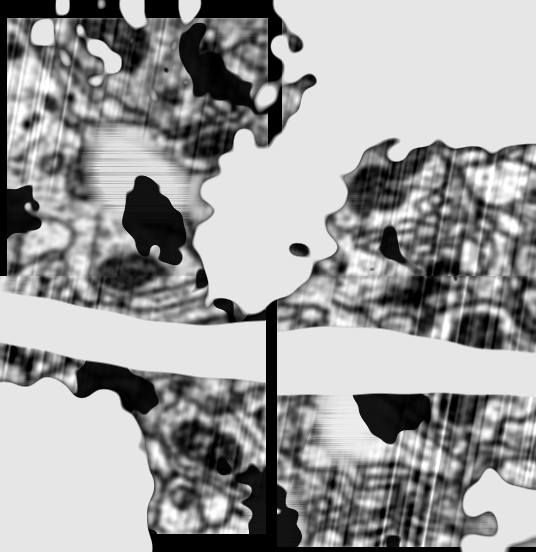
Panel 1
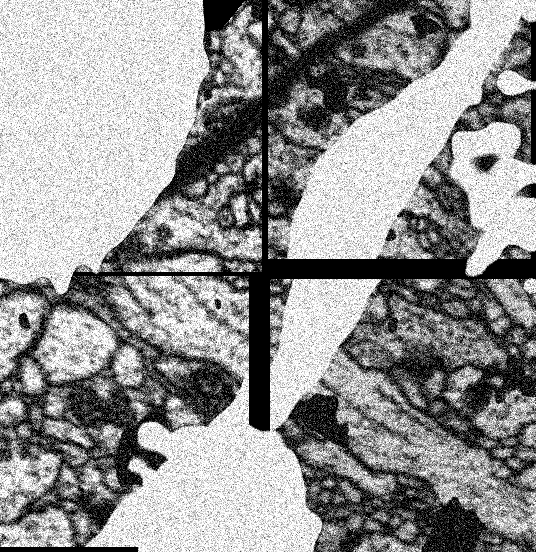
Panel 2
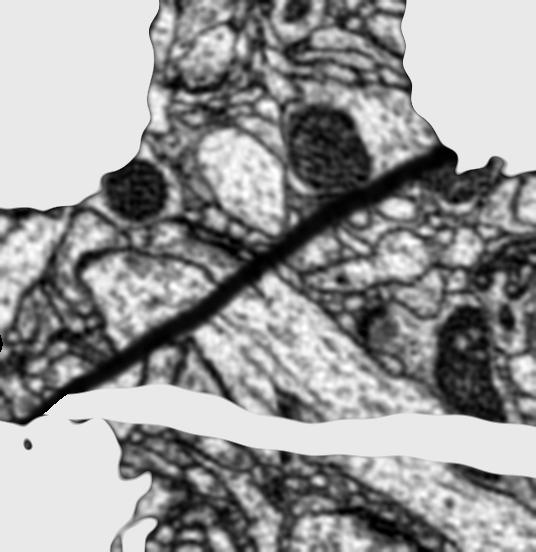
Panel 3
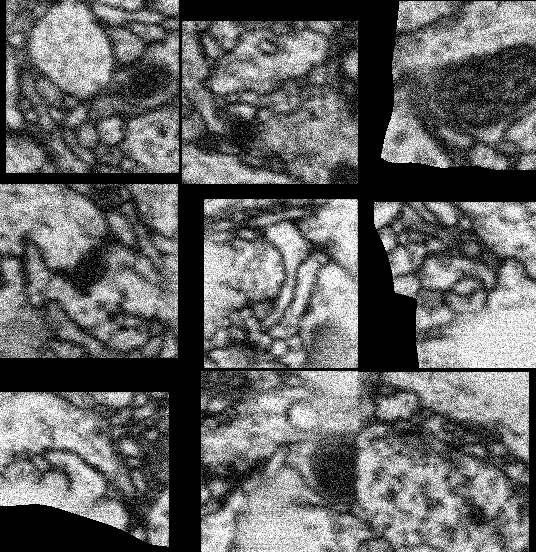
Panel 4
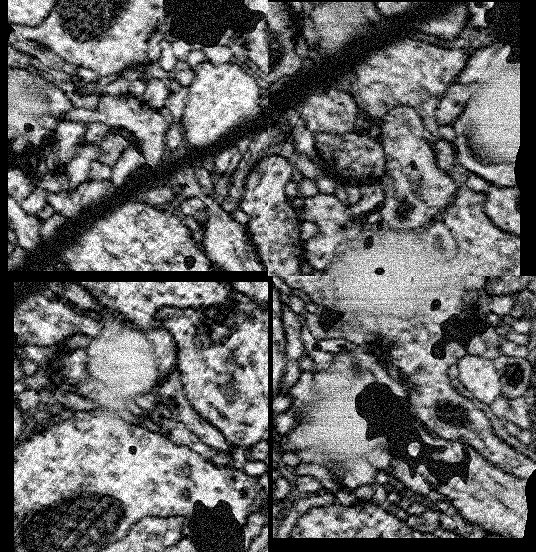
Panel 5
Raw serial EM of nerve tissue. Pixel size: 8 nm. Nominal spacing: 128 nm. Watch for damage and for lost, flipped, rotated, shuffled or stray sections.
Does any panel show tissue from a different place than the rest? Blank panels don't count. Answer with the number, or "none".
none

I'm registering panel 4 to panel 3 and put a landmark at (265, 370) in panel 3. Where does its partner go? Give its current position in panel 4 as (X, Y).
(117, 290)

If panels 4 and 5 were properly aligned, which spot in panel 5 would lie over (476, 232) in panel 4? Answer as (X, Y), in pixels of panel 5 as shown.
(69, 266)

